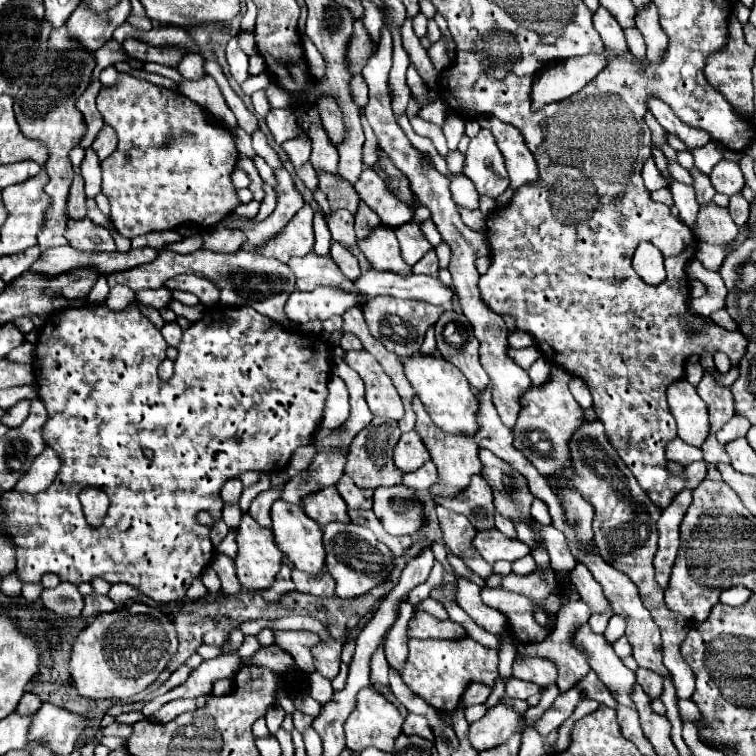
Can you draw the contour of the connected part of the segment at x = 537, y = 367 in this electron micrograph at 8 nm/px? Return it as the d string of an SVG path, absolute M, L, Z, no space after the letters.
M535 361L535 365L531 365L531 369L529 369L529 377L531 377L531 381L533 381L533 385L539 385L539 383L543 383L545 379L547 379L547 375L549 375L549 363L547 361Z

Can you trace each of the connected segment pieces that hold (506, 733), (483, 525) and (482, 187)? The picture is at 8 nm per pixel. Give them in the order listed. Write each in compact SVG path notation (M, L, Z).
M499 701L485 713L485 717L469 725L469 741L479 751L497 747L515 733L515 729L519 727L519 719L521 713L515 707Z
M473 475L471 483L455 497L433 497L437 505L443 505L455 513L471 519L475 529L493 529L493 497L491 487L481 475Z
M481 129L479 135L471 139L463 173L475 183L481 195L489 195L493 199L509 187L503 155L489 129Z

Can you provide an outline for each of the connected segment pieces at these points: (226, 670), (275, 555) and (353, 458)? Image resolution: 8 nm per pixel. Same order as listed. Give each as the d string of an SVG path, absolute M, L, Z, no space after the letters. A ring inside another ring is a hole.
M238 654L219 655L215 659L205 659L199 667L195 667L189 675L189 679L179 685L173 687L171 691L167 691L165 695L159 695L155 699L151 699L149 703L143 705L143 715L151 717L161 705L173 701L173 699L183 699L183 697L203 697L211 691L211 683L215 679L231 679L235 677L235 673L241 667L241 658Z
M243 513L237 537L237 557L233 559L237 569L237 579L249 591L261 591L271 587L283 553L273 543L273 533L261 527L249 513Z
M375 417L365 429L361 429L355 435L355 439L349 445L349 457L347 457L345 473L355 481L357 487L375 489L379 485L391 487L391 485L401 483L401 471L397 471L393 465L393 447L395 447L399 437L401 437L401 431L399 431L397 421L383 419L383 417Z

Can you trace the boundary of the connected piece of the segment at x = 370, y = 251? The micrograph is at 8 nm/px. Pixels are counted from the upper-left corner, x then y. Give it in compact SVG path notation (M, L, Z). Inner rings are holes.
M377 225L369 229L369 235L357 241L357 247L365 253L367 261L373 265L373 269L385 269L385 271L397 271L397 273L409 273L411 267L403 261L399 253L399 243L395 237L395 231L387 225Z

